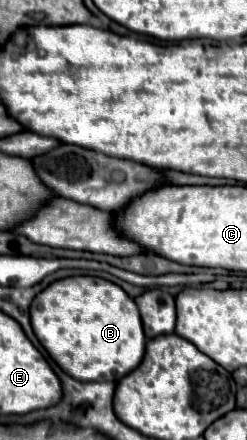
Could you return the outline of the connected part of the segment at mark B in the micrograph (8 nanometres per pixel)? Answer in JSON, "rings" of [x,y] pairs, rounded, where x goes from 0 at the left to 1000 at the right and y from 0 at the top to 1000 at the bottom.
{"rings":[[[291,627],[211,641],[130,682],[121,727],[146,768],[211,818],[267,850],[332,868],[478,868],[583,809],[591,764],[543,682],[486,650],[421,632]]]}

